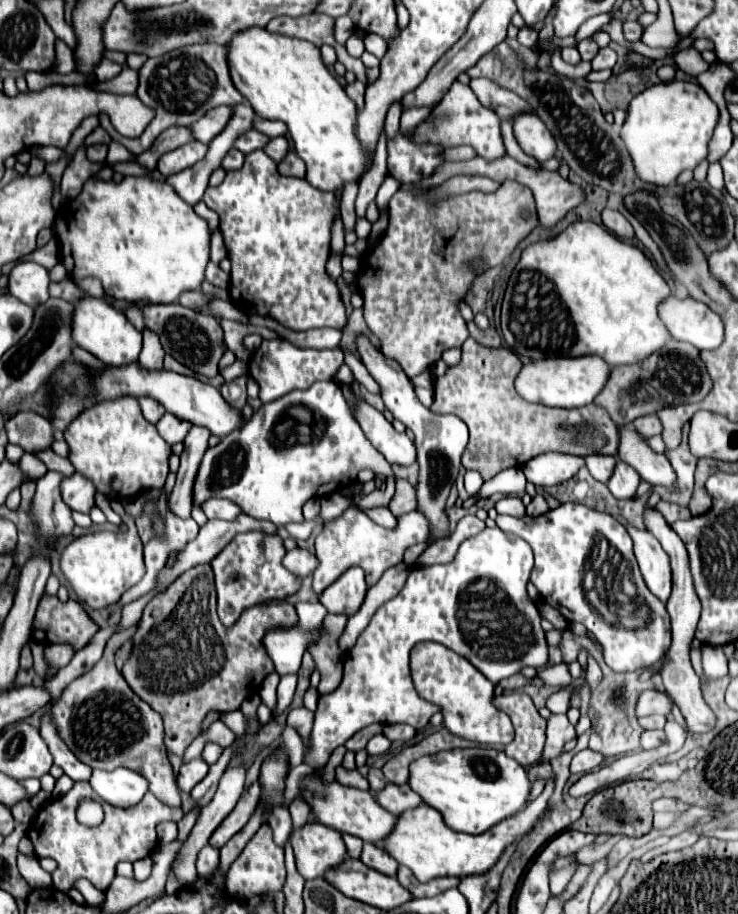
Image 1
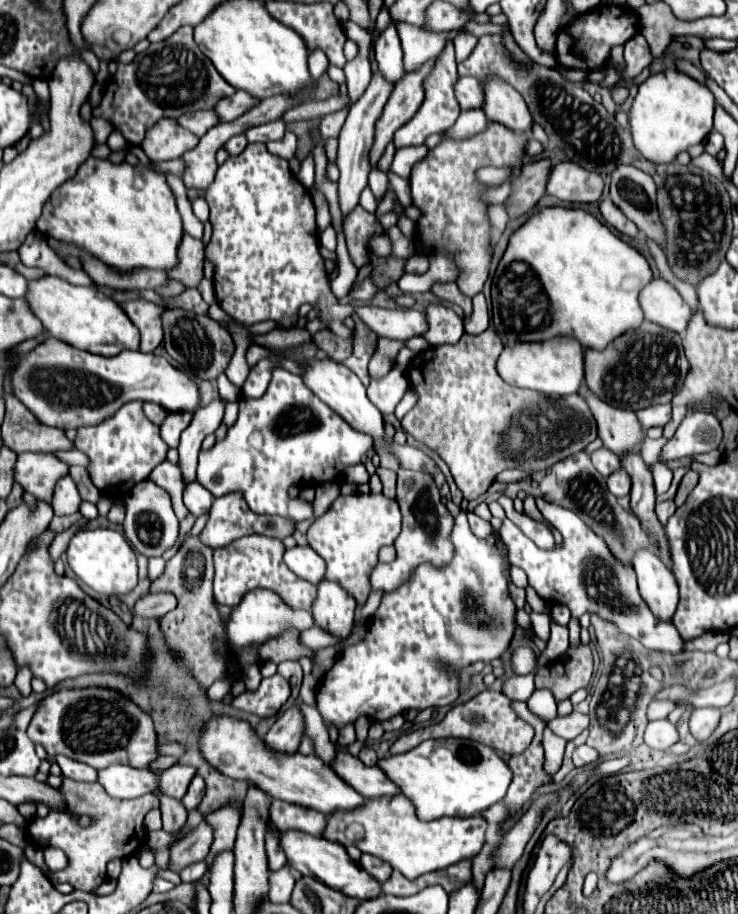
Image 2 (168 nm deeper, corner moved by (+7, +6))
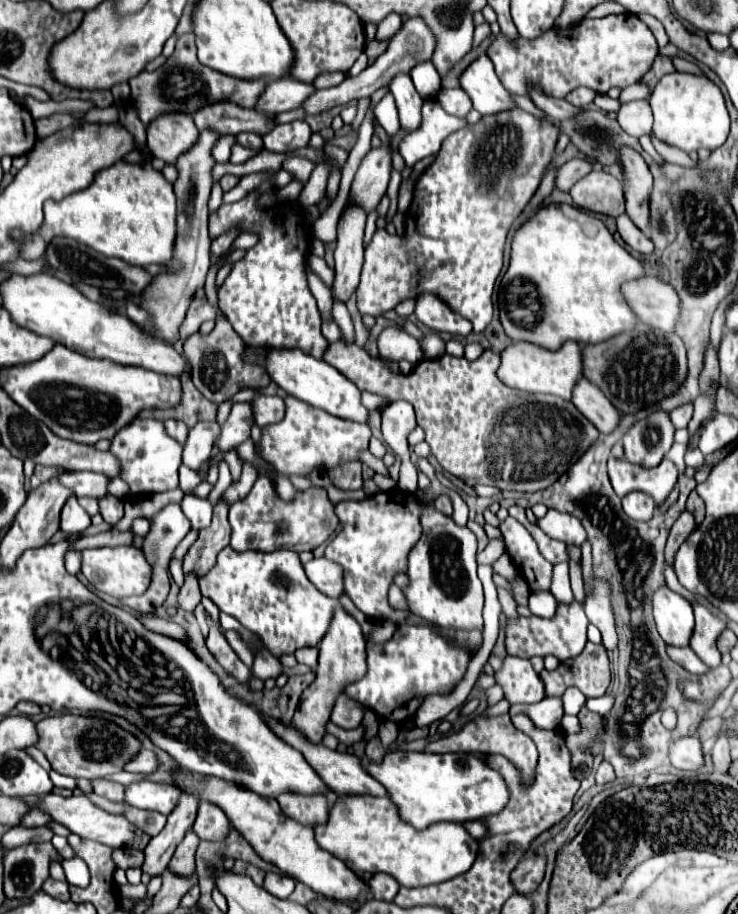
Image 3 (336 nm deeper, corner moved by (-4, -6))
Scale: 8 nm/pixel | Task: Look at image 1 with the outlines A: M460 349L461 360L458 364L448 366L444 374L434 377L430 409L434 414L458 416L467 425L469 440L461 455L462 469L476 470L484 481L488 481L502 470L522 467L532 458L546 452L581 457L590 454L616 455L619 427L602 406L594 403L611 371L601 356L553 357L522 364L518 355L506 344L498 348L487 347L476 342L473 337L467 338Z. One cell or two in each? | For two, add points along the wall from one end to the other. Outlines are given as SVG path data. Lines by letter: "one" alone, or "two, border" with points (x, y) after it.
A: two, border (523, 364), (513, 379), (513, 388), (527, 401), (567, 408), (593, 403)

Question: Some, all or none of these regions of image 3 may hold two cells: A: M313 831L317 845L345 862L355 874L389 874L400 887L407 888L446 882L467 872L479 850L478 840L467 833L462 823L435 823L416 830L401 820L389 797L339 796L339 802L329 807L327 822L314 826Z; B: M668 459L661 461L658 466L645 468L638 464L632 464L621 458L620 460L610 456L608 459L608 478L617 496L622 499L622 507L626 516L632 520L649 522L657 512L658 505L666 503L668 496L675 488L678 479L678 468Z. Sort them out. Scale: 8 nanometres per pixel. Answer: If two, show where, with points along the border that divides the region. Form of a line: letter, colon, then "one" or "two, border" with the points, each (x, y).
A: one
B: two, border (622, 499), (629, 492), (640, 490), (648, 493), (658, 504)

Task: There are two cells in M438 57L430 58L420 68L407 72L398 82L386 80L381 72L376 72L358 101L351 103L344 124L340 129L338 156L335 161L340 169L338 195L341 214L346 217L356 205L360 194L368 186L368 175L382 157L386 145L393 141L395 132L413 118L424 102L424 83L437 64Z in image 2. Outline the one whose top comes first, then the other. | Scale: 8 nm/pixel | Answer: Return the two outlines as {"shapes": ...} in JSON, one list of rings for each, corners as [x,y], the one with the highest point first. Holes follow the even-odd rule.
{"shapes":[[[[438,57],[430,58],[420,65],[420,68],[407,72],[395,83],[394,91],[391,92],[382,116],[379,116],[375,125],[374,144],[370,151],[372,167],[377,166],[386,145],[393,141],[395,132],[410,121],[422,106],[425,95],[424,83],[437,64],[437,60]]],[[[376,72],[358,101],[351,103],[344,124],[340,129],[338,156],[335,163],[340,169],[338,195],[343,217],[346,217],[356,205],[359,205],[360,194],[368,186],[368,175],[373,168],[370,163],[370,151],[374,144],[375,125],[379,116],[382,116],[383,108],[390,99],[394,86],[393,81],[386,80],[381,72]]]]}

